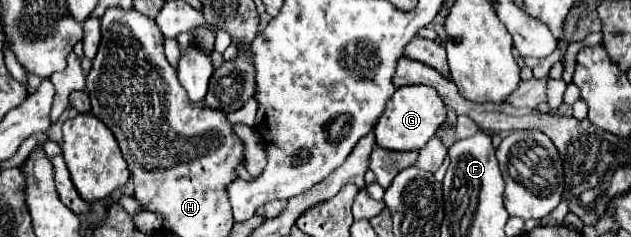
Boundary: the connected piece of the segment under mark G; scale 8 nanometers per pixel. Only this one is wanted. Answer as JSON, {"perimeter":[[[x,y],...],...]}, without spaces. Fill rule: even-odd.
{"perimeter":[[[403,86],[397,88],[397,92],[387,102],[383,114],[379,116],[375,124],[375,144],[385,150],[421,150],[427,140],[435,134],[435,130],[445,122],[447,108],[443,106],[443,100],[431,86]]]}

